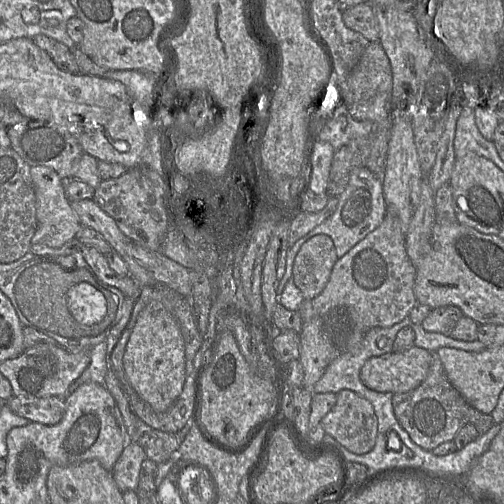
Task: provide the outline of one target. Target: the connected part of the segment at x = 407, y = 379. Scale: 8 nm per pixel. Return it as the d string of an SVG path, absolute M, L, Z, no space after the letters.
M417 346L403 352L392 351L369 358L360 370L360 379L377 392L405 393L426 379L431 360L431 352Z

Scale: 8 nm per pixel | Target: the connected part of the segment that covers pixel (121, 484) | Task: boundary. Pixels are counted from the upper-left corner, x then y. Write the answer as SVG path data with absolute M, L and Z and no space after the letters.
M127 443L116 461L112 475L118 488L136 491L141 476L141 464L147 458L144 449L136 443Z

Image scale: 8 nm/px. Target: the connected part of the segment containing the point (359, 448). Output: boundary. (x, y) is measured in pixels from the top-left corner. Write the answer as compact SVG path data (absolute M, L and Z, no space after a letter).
M344 389L322 419L326 434L350 452L362 455L370 452L377 437L377 416L372 404L355 392Z

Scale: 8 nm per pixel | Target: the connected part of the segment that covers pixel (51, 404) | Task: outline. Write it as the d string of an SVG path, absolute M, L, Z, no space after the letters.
M12 396L6 403L18 416L47 426L58 424L65 412L63 396L17 397Z

